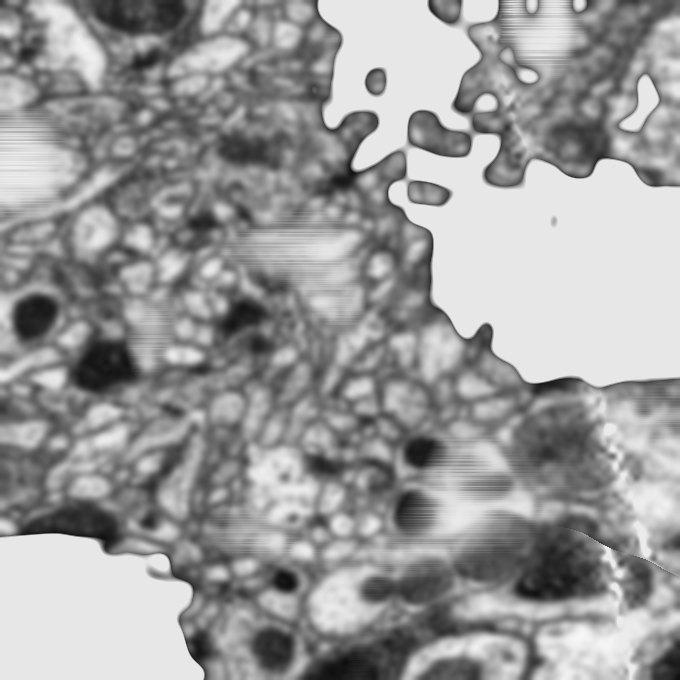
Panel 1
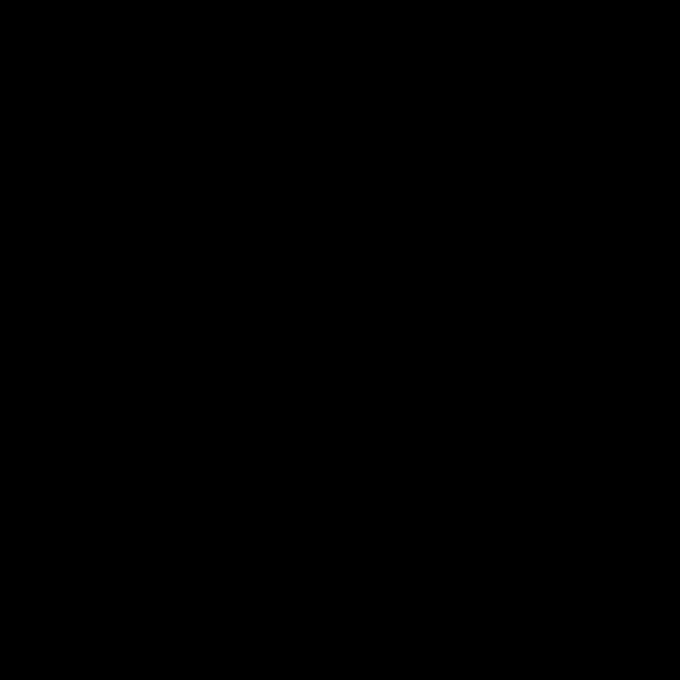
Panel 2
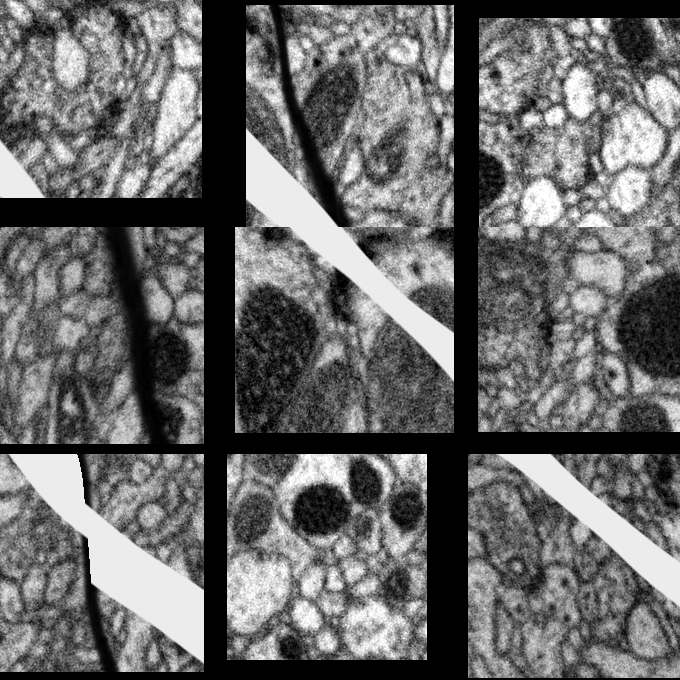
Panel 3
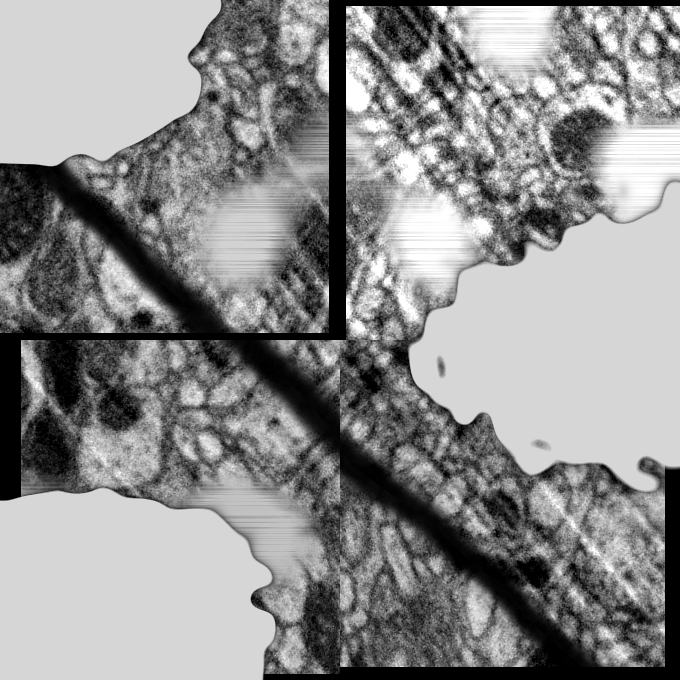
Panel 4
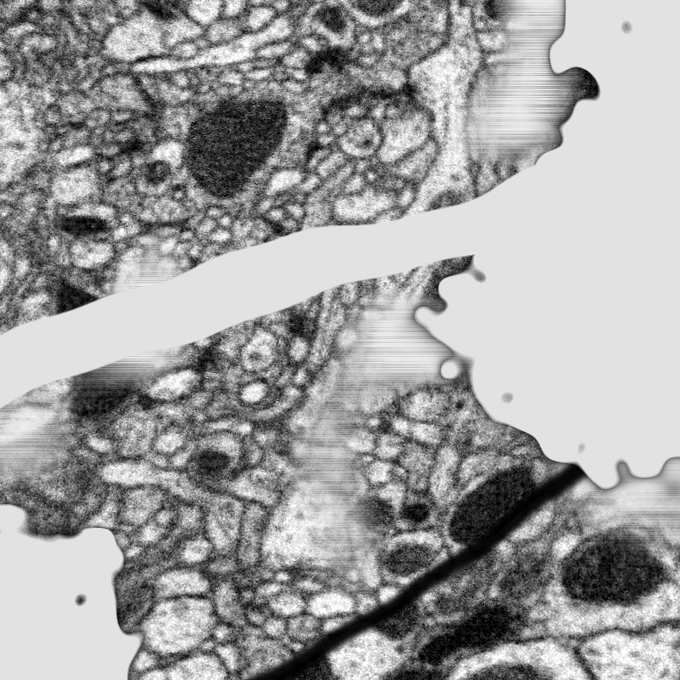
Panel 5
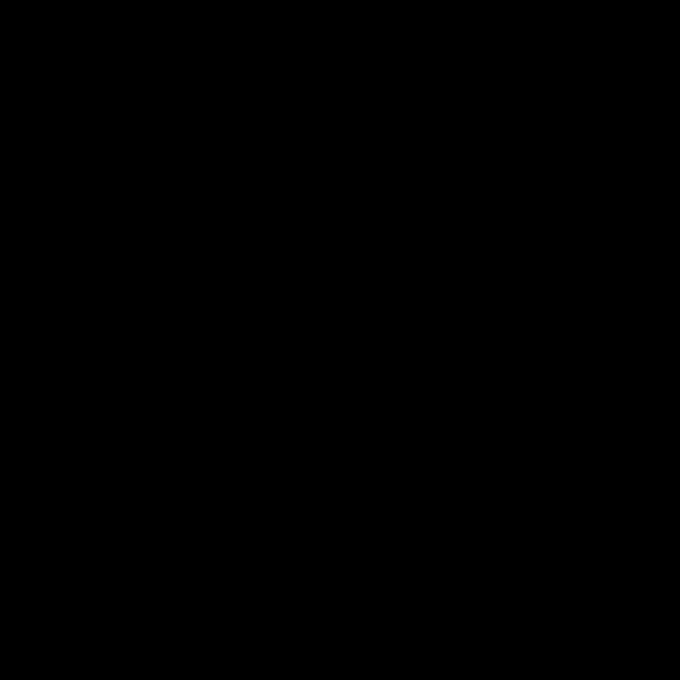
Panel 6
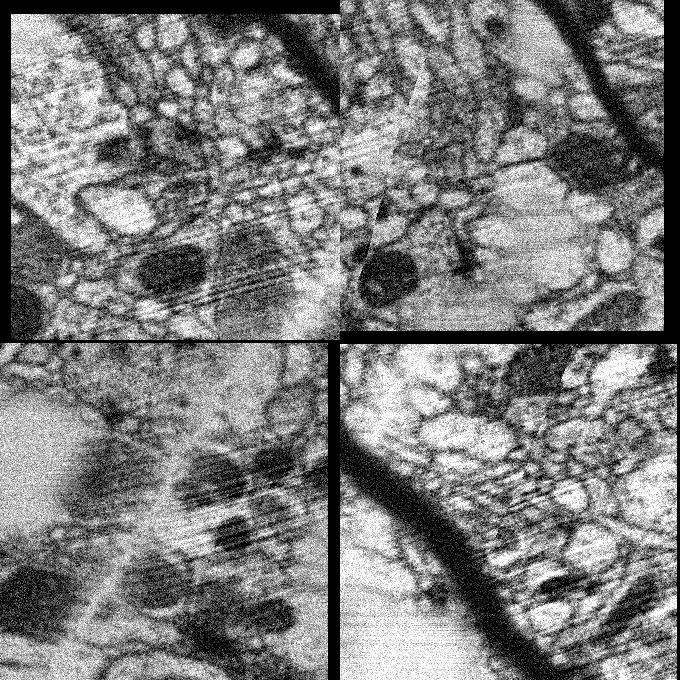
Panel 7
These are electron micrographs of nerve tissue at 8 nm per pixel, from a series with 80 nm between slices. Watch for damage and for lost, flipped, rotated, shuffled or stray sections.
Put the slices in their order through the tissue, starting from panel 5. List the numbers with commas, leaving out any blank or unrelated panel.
5, 4, 7, 1, 3

